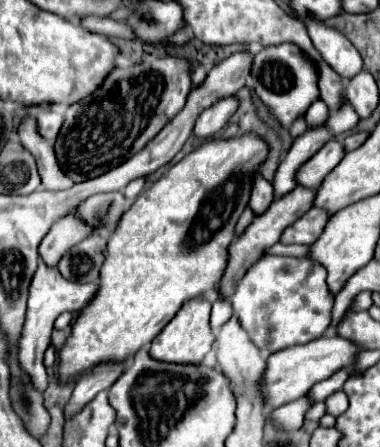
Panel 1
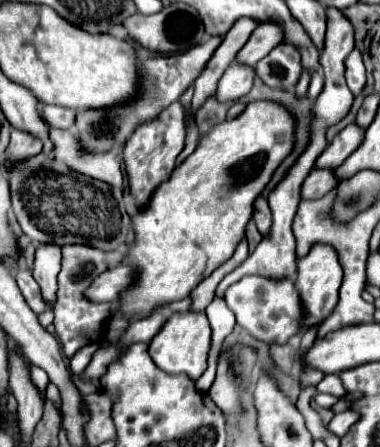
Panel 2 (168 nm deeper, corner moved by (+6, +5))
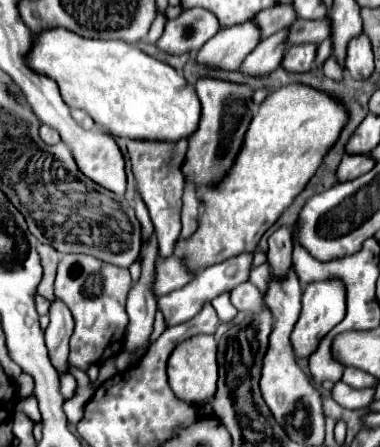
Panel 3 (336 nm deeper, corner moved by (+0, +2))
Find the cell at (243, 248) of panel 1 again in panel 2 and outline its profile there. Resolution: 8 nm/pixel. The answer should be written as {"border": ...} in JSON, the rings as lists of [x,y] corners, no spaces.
{"border":[[[312,169],[312,173],[302,185],[302,199],[320,199],[322,195],[326,195],[326,191],[334,189],[336,185],[338,179],[334,175],[334,169]]]}

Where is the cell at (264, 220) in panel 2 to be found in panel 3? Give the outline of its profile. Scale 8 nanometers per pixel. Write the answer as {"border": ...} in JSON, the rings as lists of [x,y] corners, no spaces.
{"border":[[[280,226],[268,238],[268,264],[276,278],[284,278],[292,264],[292,232],[288,226]]]}

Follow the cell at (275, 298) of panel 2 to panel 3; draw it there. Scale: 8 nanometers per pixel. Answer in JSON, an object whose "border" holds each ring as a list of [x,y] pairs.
{"border":[[[242,282],[240,286],[236,286],[230,292],[230,300],[242,312],[260,312],[266,308],[262,292],[250,282]]]}

